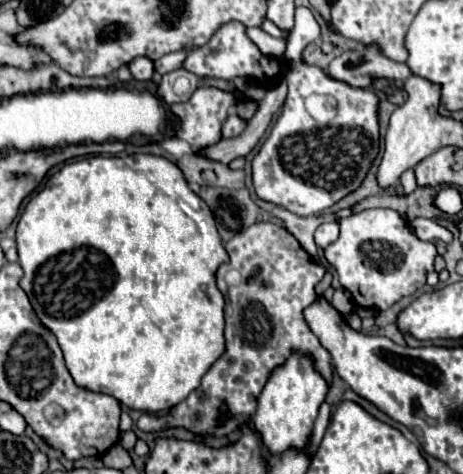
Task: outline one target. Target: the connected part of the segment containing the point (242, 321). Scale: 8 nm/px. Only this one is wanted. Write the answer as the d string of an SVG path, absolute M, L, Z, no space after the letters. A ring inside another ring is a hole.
M255 223L253 227L239 231L225 243L225 251L229 253L229 263L219 267L217 285L229 301L229 307L225 307L227 349L207 371L201 385L185 401L175 405L167 417L157 419L147 413L141 415L137 427L143 431L185 427L199 435L229 435L241 421L255 413L257 397L271 369L281 365L289 357L291 349L313 355L317 371L327 381L331 379L331 357L303 319L303 309L317 299L313 287L325 275L325 267L319 267L299 241L285 227L275 223ZM231 269L239 273L239 283L235 287L225 283L225 275ZM221 403L227 403L233 419L229 419L223 427L217 427Z

